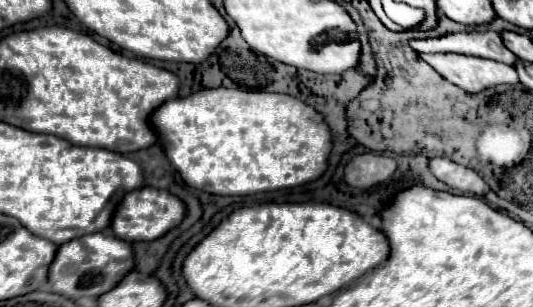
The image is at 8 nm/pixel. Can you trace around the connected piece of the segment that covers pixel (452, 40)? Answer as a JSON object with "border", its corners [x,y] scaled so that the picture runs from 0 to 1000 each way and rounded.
{"border":[[[884,101],[884,107],[846,107],[824,127],[782,127],[771,134],[782,173],[861,173],[921,199],[940,199],[951,212],[970,205],[970,186],[944,147],[936,107],[925,101]]]}

